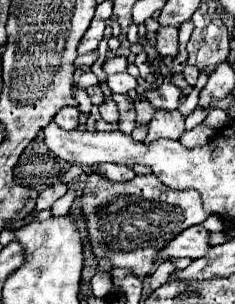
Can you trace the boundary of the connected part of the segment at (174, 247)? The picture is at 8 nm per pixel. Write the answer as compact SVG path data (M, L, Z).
M195 225L187 231L183 231L179 237L175 237L167 247L163 247L157 253L159 259L177 259L177 257L189 257L199 259L207 255L209 251L209 231L203 225Z

